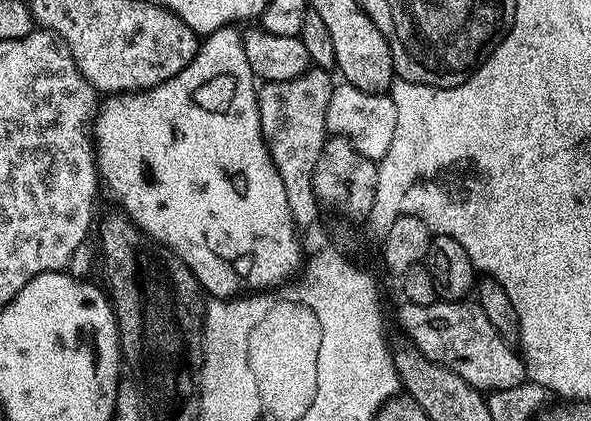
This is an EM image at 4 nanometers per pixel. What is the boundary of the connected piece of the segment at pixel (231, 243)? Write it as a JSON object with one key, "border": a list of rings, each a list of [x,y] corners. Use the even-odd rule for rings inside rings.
{"border":[[[234,25],[222,26],[217,28],[217,32],[206,35],[199,43],[199,51],[193,56],[193,60],[189,64],[185,64],[185,68],[181,68],[181,72],[177,72],[177,76],[173,76],[169,80],[165,80],[165,84],[157,84],[148,90],[138,90],[136,94],[113,94],[102,99],[101,105],[98,107],[95,121],[93,123],[93,145],[95,148],[95,167],[99,170],[99,181],[113,197],[119,201],[118,209],[130,218],[131,223],[139,226],[144,232],[150,236],[154,242],[159,242],[165,248],[169,248],[185,263],[193,272],[193,276],[199,281],[200,287],[210,297],[215,300],[226,300],[228,298],[238,298],[246,296],[252,292],[262,292],[272,288],[278,288],[288,281],[292,276],[300,273],[301,267],[305,262],[305,253],[299,247],[299,242],[295,239],[297,227],[293,216],[289,212],[289,198],[285,196],[285,184],[281,184],[281,176],[277,172],[277,168],[273,164],[273,160],[267,151],[267,145],[263,142],[263,133],[261,132],[261,116],[259,115],[259,95],[257,93],[257,79],[254,72],[249,68],[249,60],[245,60],[245,48],[243,47],[243,34],[235,31]]]}

